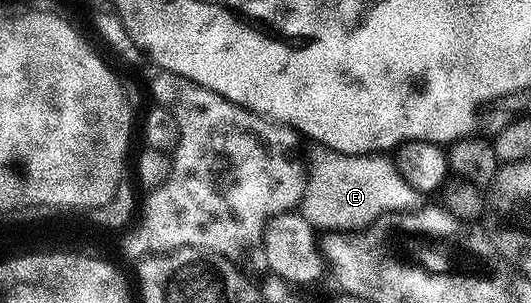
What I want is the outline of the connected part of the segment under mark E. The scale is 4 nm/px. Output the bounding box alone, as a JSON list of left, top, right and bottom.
[297,145,421,231]

